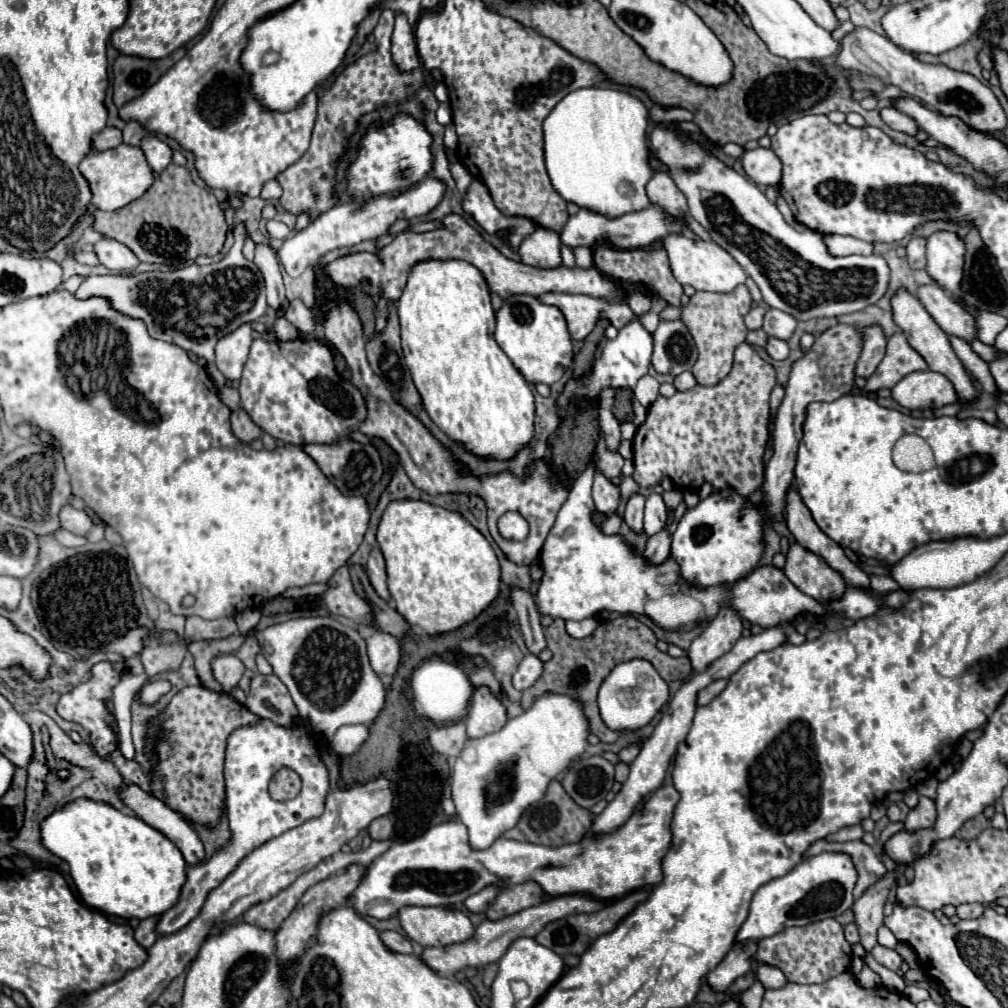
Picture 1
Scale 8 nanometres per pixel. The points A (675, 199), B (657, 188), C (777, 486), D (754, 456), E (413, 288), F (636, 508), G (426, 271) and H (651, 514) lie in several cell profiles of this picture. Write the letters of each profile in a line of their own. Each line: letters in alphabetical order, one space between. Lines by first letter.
A B
C
D
E G
F
H

